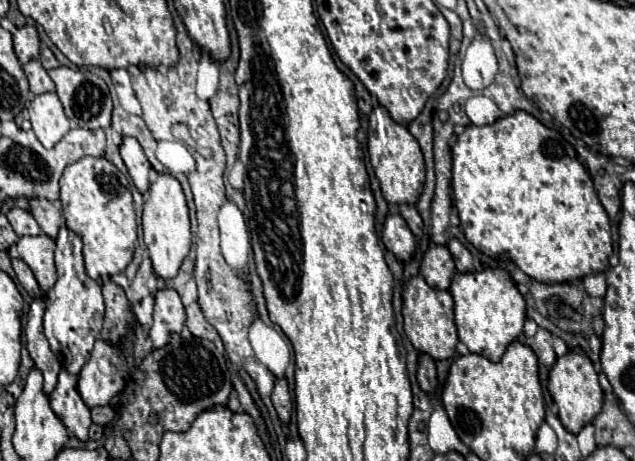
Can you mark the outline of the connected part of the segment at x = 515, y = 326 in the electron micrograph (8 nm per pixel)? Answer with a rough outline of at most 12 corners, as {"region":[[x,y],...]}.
{"region":[[505,269],[455,273],[459,339],[499,361],[523,333],[525,299]]}

